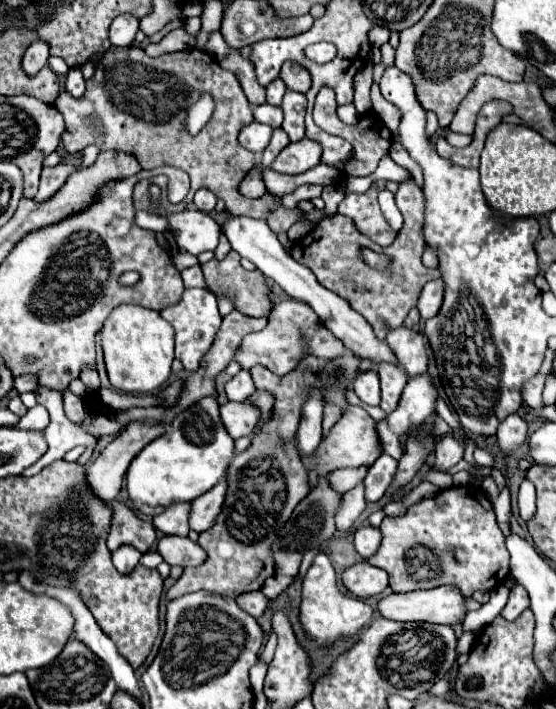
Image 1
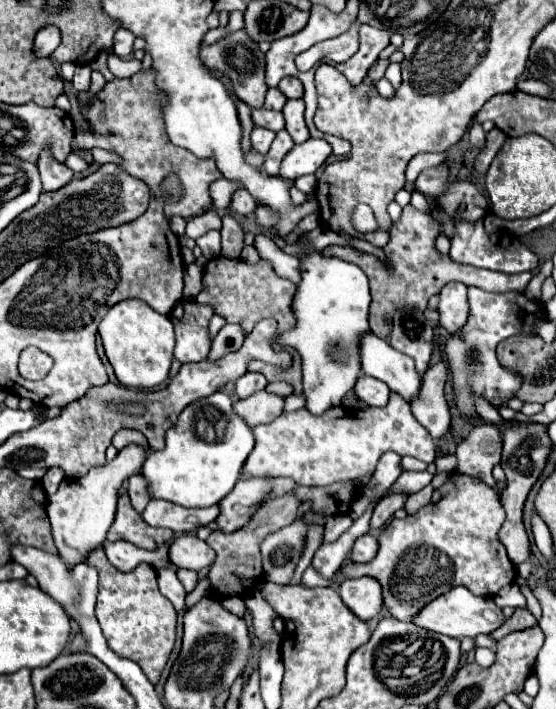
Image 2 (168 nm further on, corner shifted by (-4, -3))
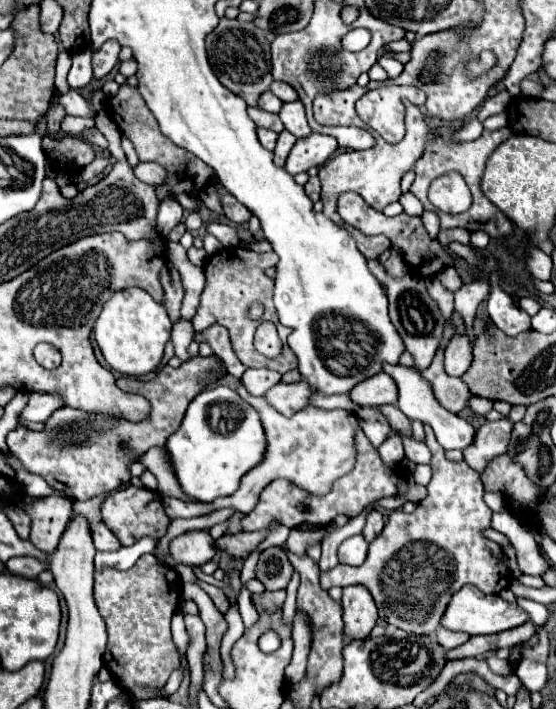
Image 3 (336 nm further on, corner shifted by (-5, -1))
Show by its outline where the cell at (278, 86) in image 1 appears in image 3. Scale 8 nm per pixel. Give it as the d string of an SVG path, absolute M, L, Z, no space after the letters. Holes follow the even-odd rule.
M266 90L266 92L260 96L260 100L258 100L258 108L266 110L266 112L278 112L280 106L282 106L282 102L280 102L274 94L270 94L270 90Z

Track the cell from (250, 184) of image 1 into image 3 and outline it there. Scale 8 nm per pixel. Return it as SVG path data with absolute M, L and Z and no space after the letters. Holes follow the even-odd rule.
M222 194L220 196L220 204L222 204L222 210L224 210L224 216L234 222L234 224L244 224L250 220L250 210L246 210L246 206L242 206L232 194Z

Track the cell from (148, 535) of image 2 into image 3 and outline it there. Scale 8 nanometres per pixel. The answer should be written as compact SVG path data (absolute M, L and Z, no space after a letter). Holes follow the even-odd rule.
M132 484L126 488L118 488L108 496L108 500L102 504L102 520L114 532L114 536L120 540L122 546L132 546L132 542L136 542L146 534L162 538L170 522L170 518L162 508L162 496L158 492L152 492L148 488L136 488Z

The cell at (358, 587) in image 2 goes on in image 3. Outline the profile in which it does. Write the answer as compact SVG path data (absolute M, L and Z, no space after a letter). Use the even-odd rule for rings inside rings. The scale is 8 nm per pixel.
M348 586L342 592L344 636L348 640L364 640L376 626L378 612L370 592L364 586Z

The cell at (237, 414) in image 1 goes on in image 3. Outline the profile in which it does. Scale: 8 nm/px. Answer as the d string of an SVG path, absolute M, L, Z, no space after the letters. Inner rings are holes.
M300 380L300 382L294 382L294 384L284 384L280 382L278 386L270 388L268 394L266 394L266 400L270 406L274 406L280 414L284 416L292 416L296 414L298 410L306 408L308 406L308 400L310 396L314 394L316 390L306 382L306 380Z

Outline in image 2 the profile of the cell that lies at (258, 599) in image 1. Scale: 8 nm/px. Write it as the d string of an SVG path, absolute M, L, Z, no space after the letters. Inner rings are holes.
M233 596L233 598L229 598L229 600L221 600L221 604L223 604L229 612L233 612L233 614L237 614L237 616L243 616L243 614L247 612L245 600L239 598L239 596Z

